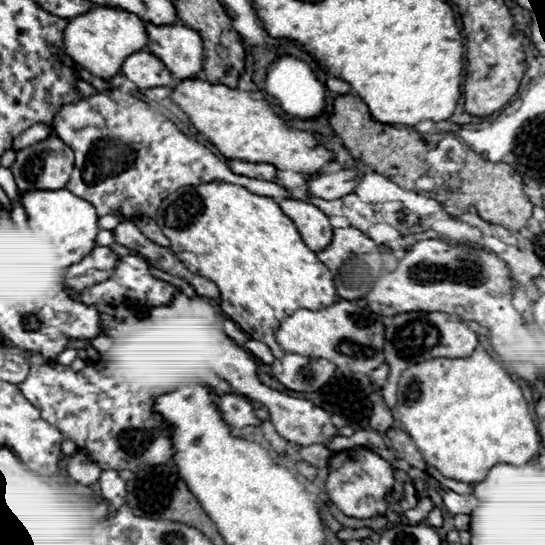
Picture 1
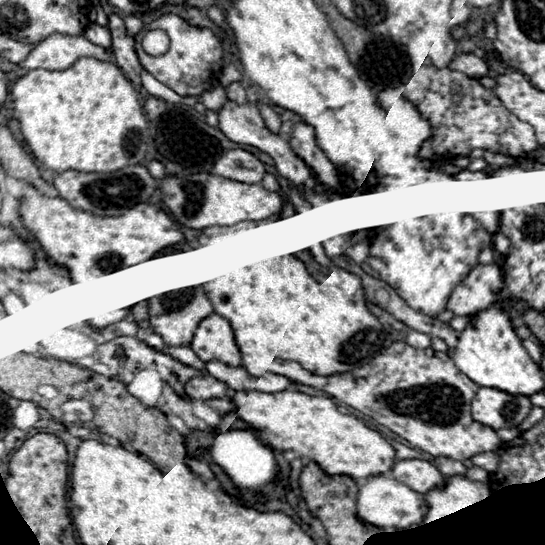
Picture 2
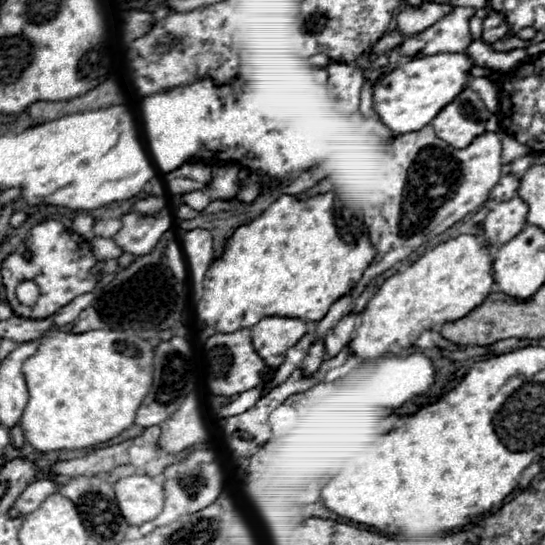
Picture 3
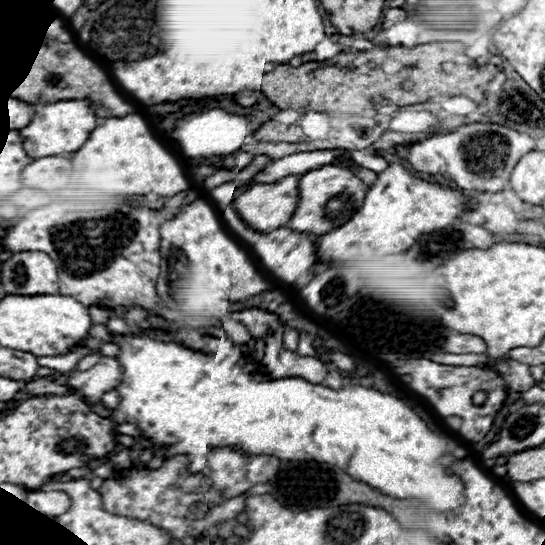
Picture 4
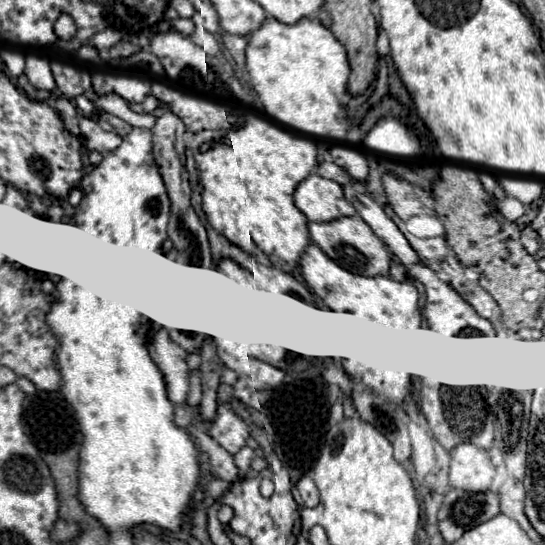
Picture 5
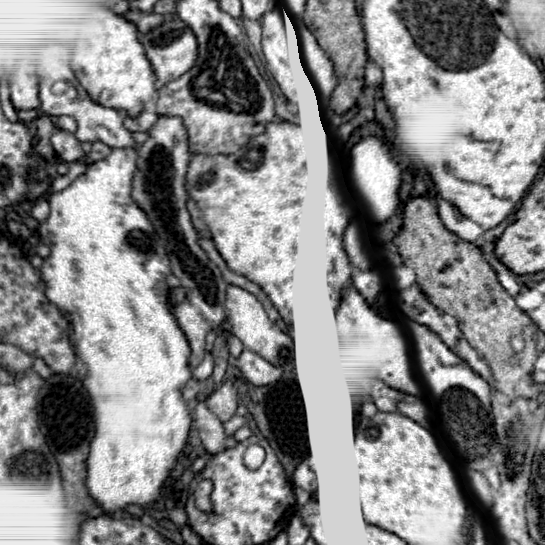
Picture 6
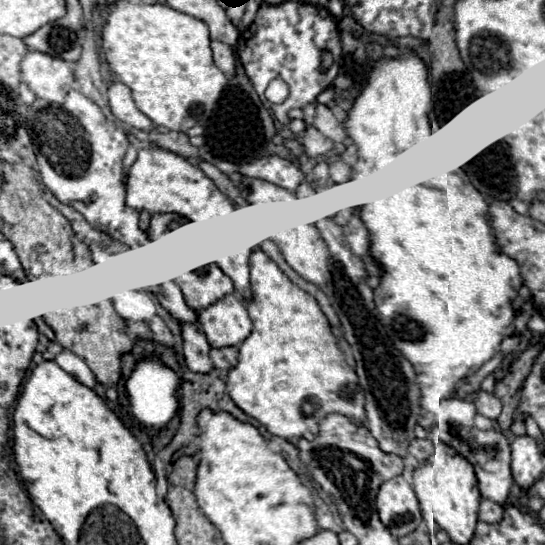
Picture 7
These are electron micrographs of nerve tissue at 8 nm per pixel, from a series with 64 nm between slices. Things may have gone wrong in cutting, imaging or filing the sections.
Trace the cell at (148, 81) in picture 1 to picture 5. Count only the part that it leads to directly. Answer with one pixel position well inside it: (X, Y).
(240, 14)

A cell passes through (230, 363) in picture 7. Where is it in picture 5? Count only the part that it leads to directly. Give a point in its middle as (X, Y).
(331, 171)

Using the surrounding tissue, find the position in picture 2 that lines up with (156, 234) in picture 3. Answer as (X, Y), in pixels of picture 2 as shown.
(246, 140)

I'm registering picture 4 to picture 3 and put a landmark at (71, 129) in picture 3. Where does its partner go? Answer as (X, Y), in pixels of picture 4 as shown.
(389, 479)

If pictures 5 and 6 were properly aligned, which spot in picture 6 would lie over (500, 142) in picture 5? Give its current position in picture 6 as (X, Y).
(486, 149)

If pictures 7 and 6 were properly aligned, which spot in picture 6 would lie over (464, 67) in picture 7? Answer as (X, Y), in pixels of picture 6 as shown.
(55, 457)

